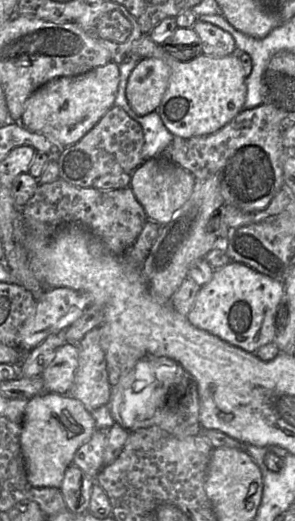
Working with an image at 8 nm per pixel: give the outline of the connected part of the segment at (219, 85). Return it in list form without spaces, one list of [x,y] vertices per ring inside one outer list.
[[[143,34],[133,43],[127,59],[143,58],[158,58],[170,67],[169,84],[157,111],[173,135],[189,139],[212,134],[244,109],[247,85],[239,52],[224,57],[200,53],[189,61],[180,61],[161,44],[154,42],[149,34]]]

